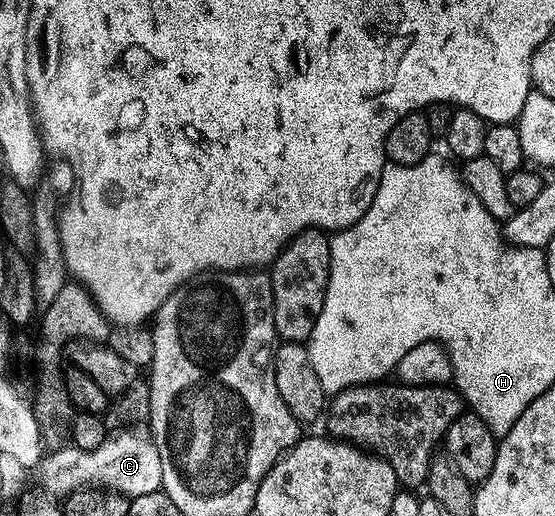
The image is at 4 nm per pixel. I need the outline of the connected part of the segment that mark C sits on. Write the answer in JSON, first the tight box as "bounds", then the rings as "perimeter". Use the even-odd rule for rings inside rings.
{"bounds":[35,429,162,499],"perimeter":[[[123,429],[110,434],[101,447],[93,451],[82,451],[72,445],[63,446],[62,449],[54,449],[40,458],[36,465],[35,475],[46,494],[57,499],[65,499],[81,489],[105,489],[108,492],[120,493],[127,498],[140,497],[141,495],[153,494],[162,488],[161,457],[152,438],[141,436],[139,432]]]}

